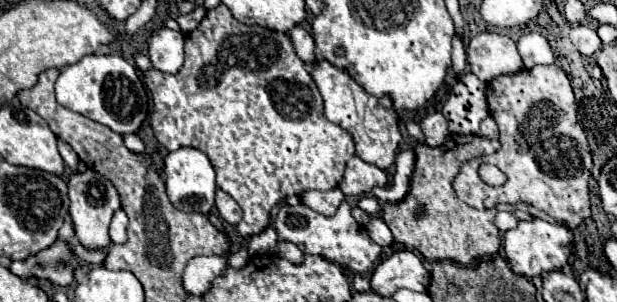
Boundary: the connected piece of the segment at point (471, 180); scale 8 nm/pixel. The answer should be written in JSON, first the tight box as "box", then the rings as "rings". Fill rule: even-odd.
{"box":[453,65,591,229],"rings":[[[537,65],[533,69],[515,73],[515,75],[501,75],[487,85],[487,101],[489,113],[499,125],[499,141],[501,149],[489,157],[477,157],[461,167],[461,173],[455,177],[453,187],[457,195],[477,209],[491,209],[499,203],[519,203],[525,201],[547,215],[551,215],[557,223],[575,229],[587,217],[591,217],[591,201],[589,201],[589,175],[591,175],[591,151],[585,137],[583,127],[577,123],[577,103],[569,83],[569,77],[559,65]],[[491,163],[497,165],[505,175],[507,183],[503,187],[489,187],[479,177],[479,165]]]}

